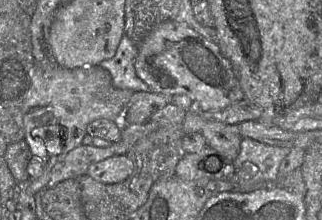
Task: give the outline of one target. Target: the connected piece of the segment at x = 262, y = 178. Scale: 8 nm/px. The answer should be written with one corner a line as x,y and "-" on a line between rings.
243,137
229,180
233,185
232,191
250,192
276,185
280,164
289,151
287,146
270,145

